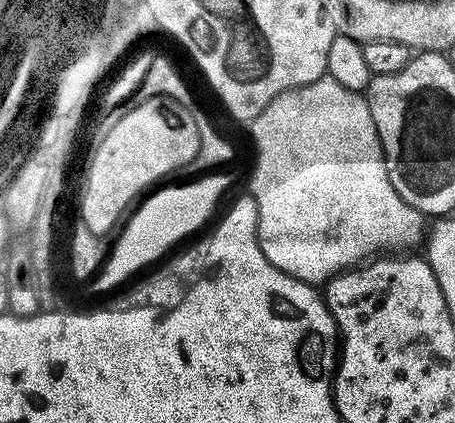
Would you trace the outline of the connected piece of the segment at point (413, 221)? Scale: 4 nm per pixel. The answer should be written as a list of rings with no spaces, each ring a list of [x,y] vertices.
[[[325,77],[305,87],[295,87],[292,91],[282,92],[277,99],[270,101],[270,105],[266,105],[258,118],[251,120],[250,127],[252,139],[256,142],[256,168],[252,171],[250,194],[258,205],[258,241],[262,245],[262,253],[266,253],[268,260],[278,269],[282,269],[282,273],[301,279],[303,283],[324,285],[333,275],[339,275],[349,267],[373,258],[377,253],[400,253],[405,249],[416,249],[419,243],[421,246],[426,235],[425,216],[406,201],[402,201],[402,197],[398,197],[397,190],[391,185],[390,177],[387,176],[384,150],[374,129],[374,121],[370,117],[367,98],[361,92],[346,89],[338,85],[338,81]]]

